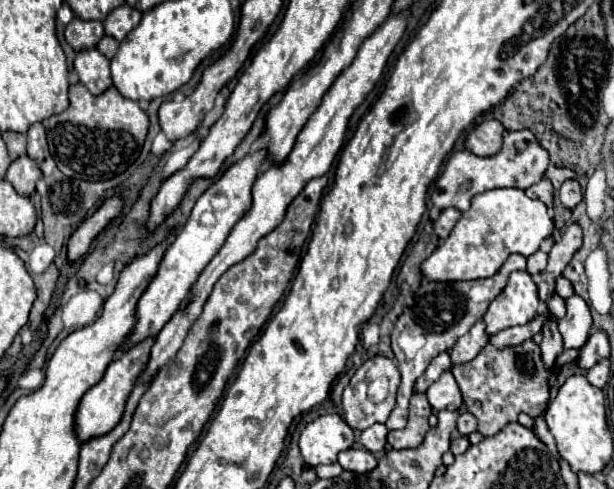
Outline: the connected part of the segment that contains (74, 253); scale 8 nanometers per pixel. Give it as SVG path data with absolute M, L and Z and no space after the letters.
M110 198L78 228L68 240L68 258L70 258L70 262L84 256L90 248L90 242L96 238L96 234L120 212L122 212L122 200L120 198Z

